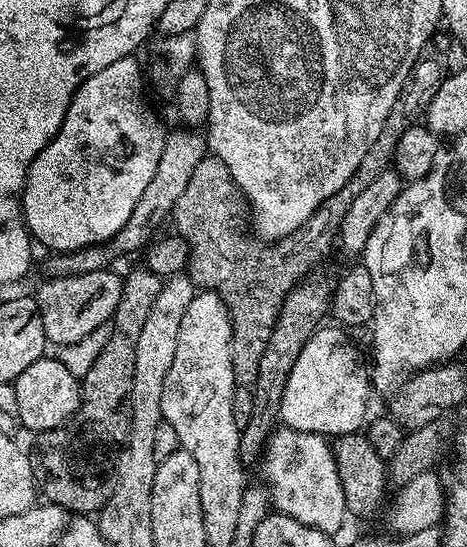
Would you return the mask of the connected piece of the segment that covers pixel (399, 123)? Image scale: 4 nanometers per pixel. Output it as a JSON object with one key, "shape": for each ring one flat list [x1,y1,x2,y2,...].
{"shape":[[442,34,431,35,425,49,417,53,417,62,411,70,409,86,389,113,389,117,385,117,385,125,377,136,377,141,369,145,365,161,357,165,357,173,353,173,353,177,349,177,349,181,345,181,345,185,341,185,341,189,321,204,313,217,309,217,309,221,305,221,305,225,301,225,301,229,291,235,283,239,264,241,245,230,244,220,243,223,239,220,239,214,242,211,244,214,245,211,245,200,225,161,209,153,197,164,197,169,193,169,193,178,182,191,181,197,177,197,177,205,171,210,171,219,173,224,175,223,174,230,191,247,186,274,191,276,196,288,218,293,231,315,231,360,235,366,236,384,255,384,261,355,269,343,275,319,286,295,316,266,314,263,333,247,349,205,357,201,357,196,368,187,373,177,388,170,389,164,395,158,401,133,405,133,405,129,412,126,414,119,411,118,418,111,420,114,425,100,447,78,447,51,443,46,446,45,448,36]]}

